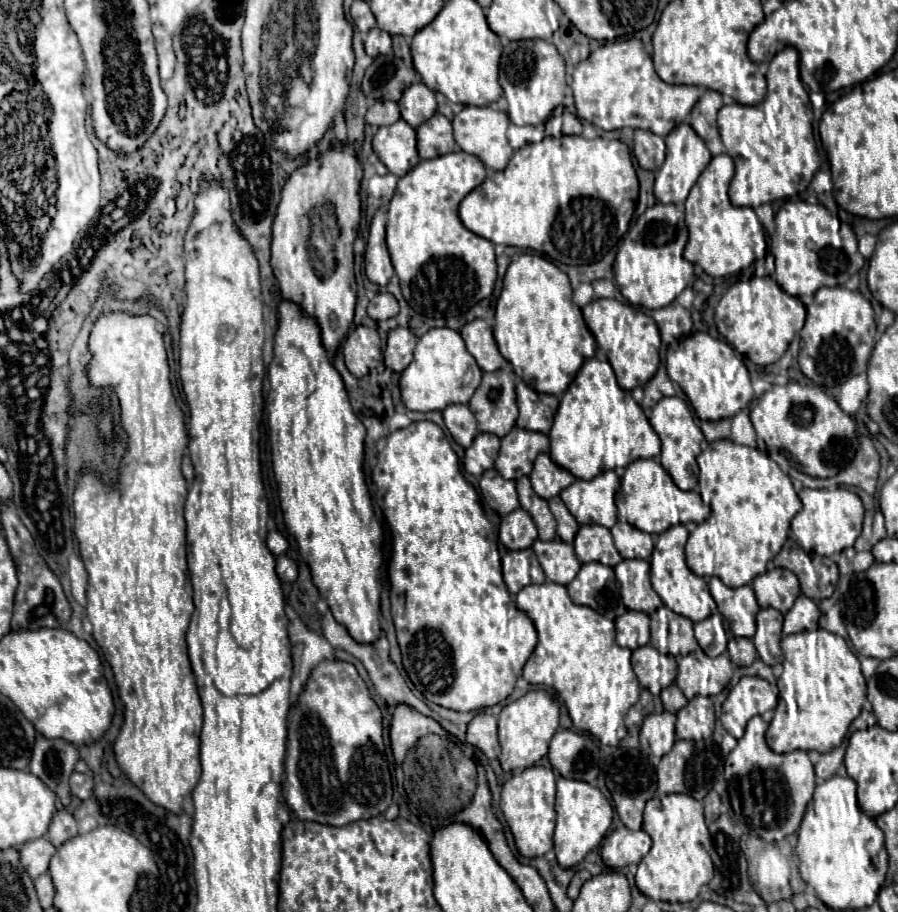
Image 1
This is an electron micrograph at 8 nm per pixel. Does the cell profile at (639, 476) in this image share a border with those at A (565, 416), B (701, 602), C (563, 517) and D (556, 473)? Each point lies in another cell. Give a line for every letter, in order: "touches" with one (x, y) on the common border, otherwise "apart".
A: touches (638, 459)
B: touches (670, 527)
C: apart
D: apart

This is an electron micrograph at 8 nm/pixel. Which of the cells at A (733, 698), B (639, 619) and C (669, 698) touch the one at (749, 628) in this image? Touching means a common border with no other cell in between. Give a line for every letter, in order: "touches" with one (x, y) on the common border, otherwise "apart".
A: apart
B: apart
C: apart

